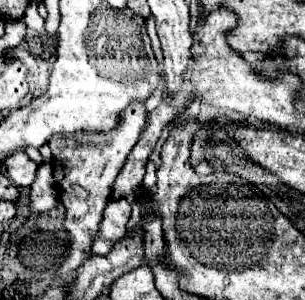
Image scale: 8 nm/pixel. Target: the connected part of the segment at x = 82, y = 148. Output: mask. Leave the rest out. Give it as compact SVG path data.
M132 102L122 116L122 122L112 132L86 132L74 136L54 136L48 146L52 148L52 166L54 178L60 190L60 200L66 206L64 228L70 236L70 256L56 270L58 278L74 276L76 268L92 254L94 236L98 236L98 222L112 192L112 184L126 162L126 156L138 142L146 126L146 110L142 102Z

